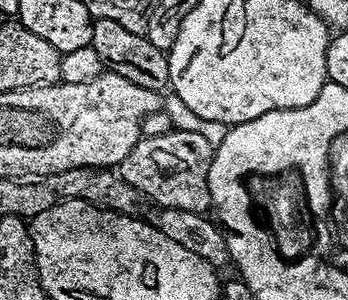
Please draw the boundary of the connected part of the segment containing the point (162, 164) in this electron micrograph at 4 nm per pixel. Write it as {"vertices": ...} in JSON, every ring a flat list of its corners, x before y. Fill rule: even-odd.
{"vertices":[[173,128,166,135,141,137,134,151,120,161,118,172,130,187,139,191,141,198,149,197,160,209,204,213,212,203,208,176,213,152,214,147,202,135]]}

